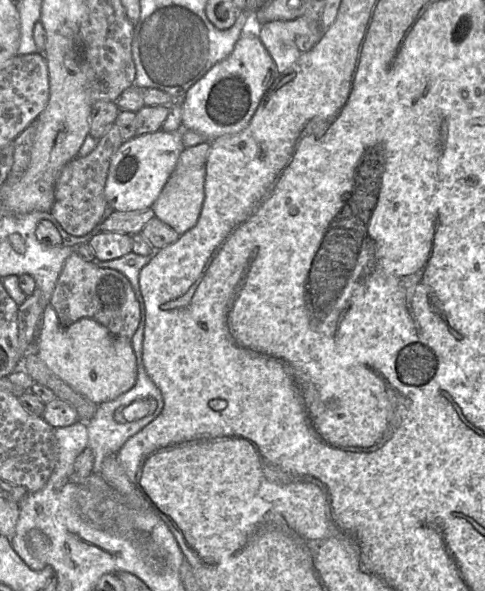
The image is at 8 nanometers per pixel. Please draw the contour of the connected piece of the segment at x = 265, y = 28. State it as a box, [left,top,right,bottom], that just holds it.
[258,16,322,74]

